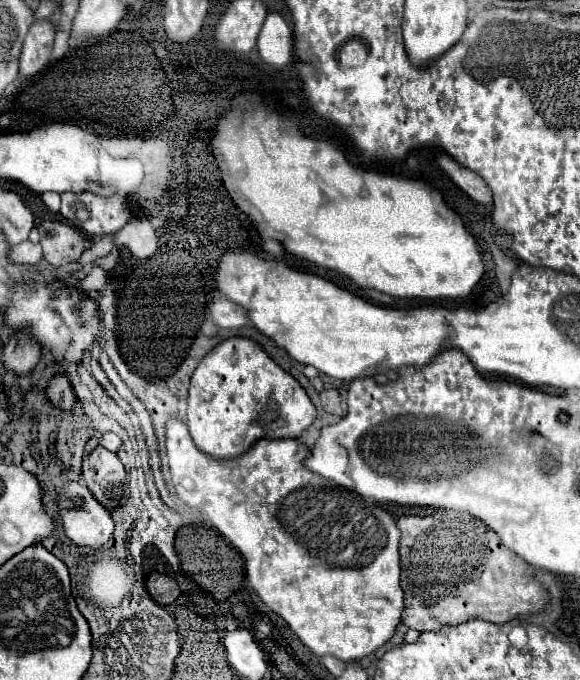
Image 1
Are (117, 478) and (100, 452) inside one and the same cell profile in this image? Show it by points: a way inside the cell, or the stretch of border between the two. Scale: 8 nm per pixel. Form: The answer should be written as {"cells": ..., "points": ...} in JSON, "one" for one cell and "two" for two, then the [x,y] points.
{"cells":"one","points":[[120,473]]}

